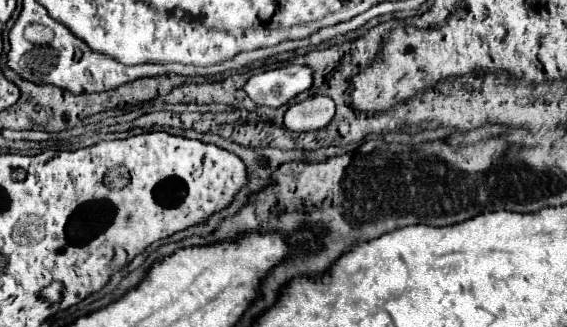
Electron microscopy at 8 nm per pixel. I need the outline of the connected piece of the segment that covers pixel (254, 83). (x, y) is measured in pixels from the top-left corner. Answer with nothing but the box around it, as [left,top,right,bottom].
[245,65,313,107]

